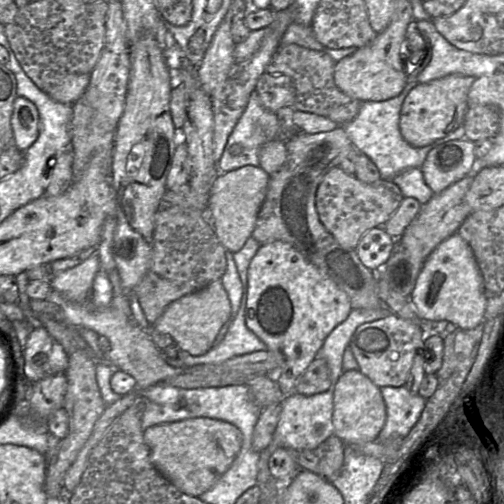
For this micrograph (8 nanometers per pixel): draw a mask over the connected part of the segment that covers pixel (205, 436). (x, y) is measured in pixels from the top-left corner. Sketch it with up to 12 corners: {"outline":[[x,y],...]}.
{"outline":[[208,417],[144,431],[155,468],[199,497],[242,434]]}

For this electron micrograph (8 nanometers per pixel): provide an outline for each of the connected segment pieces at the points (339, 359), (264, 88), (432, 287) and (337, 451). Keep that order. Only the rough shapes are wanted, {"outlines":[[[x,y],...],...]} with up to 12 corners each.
{"outlines":[[[353,309],[326,338],[319,356],[333,386],[344,373],[343,356],[356,329],[393,315]],[[261,74],[253,93],[275,114],[292,107],[296,96],[290,77]],[[458,234],[426,260],[410,298],[425,323],[484,323],[484,281]],[[332,435],[311,451],[293,451],[303,470],[339,474],[346,444]]]}

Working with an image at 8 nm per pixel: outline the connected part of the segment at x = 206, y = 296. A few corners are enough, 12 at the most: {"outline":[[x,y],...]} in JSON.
{"outline":[[219,279],[173,301],[154,326],[181,351],[211,349],[229,319]]}

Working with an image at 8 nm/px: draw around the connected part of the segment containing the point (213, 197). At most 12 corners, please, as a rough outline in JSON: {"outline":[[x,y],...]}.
{"outline":[[219,173],[207,215],[237,253],[252,236],[270,174]]}

